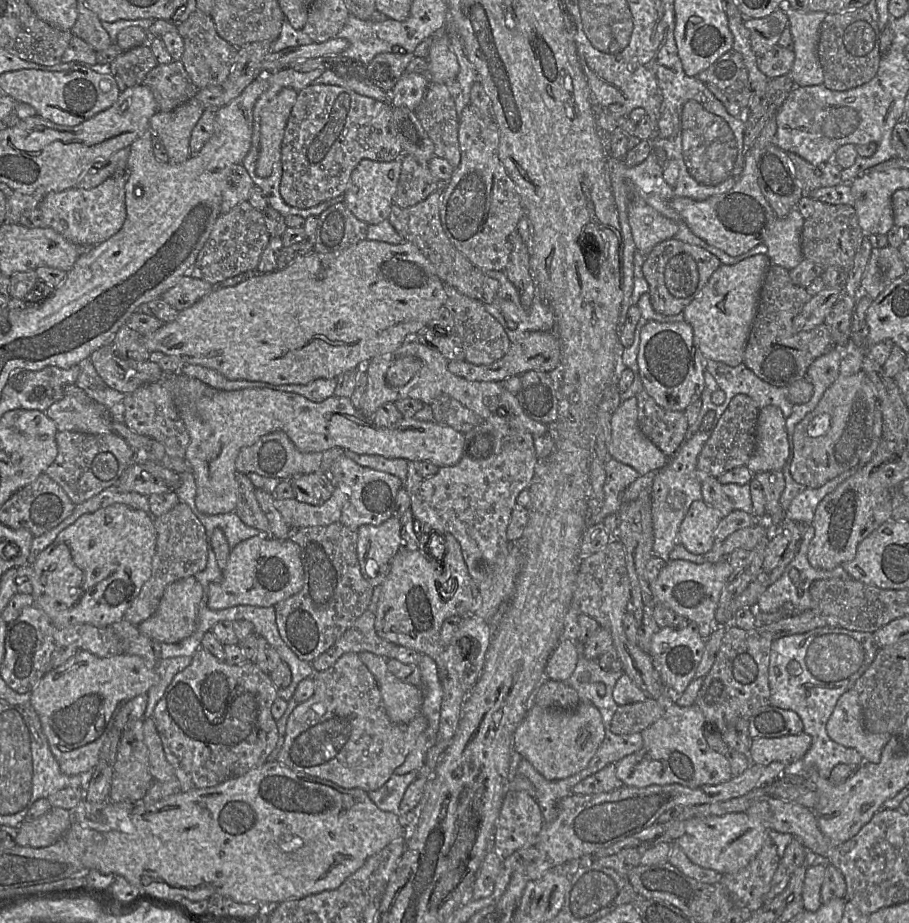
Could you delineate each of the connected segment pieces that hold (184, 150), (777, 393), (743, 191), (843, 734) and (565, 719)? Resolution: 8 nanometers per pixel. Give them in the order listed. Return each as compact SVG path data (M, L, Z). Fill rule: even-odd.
M194 97L169 112L157 112L150 118L150 129L165 146L169 162L180 164L191 155L191 133L205 108Z
M708 360L706 361L706 370L704 371L705 386L701 395L702 407L697 417L697 420L692 426L688 427L685 435L685 440L690 439L696 432L699 431L700 425L704 419L704 416L710 411L715 411L715 419L712 425L715 425L718 419L723 415L727 409L730 401L737 394L744 394L749 396L756 403L759 409L774 405L781 409L785 418L789 417L792 413L793 404L788 400L788 388L787 387L776 387L768 384L767 382L761 380L757 377L745 364L741 363L736 367L728 366L723 362ZM718 390L722 390L725 393L725 401L716 405L712 402L712 394Z
M773 116L765 124L753 146L745 153L745 165L736 184L727 192L696 201L686 197L676 197L671 207L681 216L691 232L732 257L740 256L763 243L764 234L777 216L758 185L757 165L754 157L756 149L775 144L777 123Z
M852 688L838 699L826 723L829 738L842 746L859 752L864 762L878 763L891 735L871 733L863 723L862 707L857 692Z
M580 702L573 710L533 705L514 733L513 751L530 762L545 779L561 780L588 765L604 736L601 714L591 703Z

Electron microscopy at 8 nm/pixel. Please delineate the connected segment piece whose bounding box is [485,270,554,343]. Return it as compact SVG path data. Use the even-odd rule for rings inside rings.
M489 270L485 271L485 274L500 284L495 300L485 305L485 308L501 323L511 343L521 341L531 332L554 331L554 314L546 303L537 298L529 308L525 308L520 302L518 290L509 281L504 271Z

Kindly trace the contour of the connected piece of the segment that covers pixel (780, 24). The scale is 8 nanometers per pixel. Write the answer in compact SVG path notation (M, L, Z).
M778 9L764 18L745 19L744 26L749 31L752 50L761 57L778 45L789 19L784 10Z

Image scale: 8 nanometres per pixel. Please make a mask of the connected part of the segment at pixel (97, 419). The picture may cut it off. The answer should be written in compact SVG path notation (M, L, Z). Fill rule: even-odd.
M64 395L53 403L46 415L55 423L58 432L108 434L112 432L111 419L102 405L82 403L73 396Z

